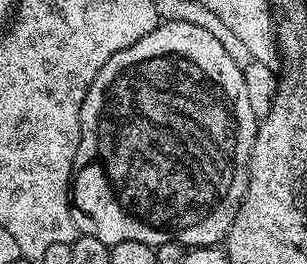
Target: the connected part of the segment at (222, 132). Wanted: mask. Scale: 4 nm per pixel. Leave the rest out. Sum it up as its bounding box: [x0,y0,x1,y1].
[69,20,259,248]

